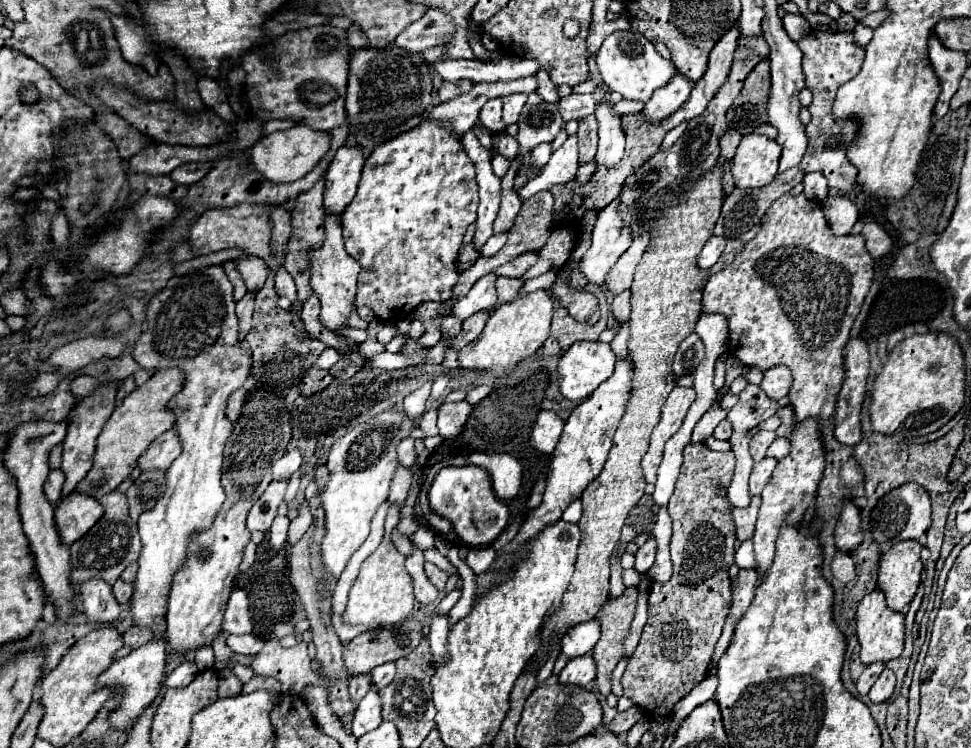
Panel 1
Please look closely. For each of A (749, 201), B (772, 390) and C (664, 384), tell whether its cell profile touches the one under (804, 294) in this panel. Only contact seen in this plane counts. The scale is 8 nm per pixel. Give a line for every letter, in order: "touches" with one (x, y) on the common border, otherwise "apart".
A: touches (771, 204)
B: touches (789, 371)
C: touches (714, 273)

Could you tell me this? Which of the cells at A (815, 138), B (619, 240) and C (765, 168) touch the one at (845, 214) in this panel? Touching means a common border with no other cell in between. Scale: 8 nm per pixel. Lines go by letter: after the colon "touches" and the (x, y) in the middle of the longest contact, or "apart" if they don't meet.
A: touches (837, 193)
B: apart
C: apart

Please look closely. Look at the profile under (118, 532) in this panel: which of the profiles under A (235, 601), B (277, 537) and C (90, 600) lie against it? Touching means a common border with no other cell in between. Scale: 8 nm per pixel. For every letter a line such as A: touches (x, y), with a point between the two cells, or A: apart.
A: apart
B: apart
C: touches (97, 577)

